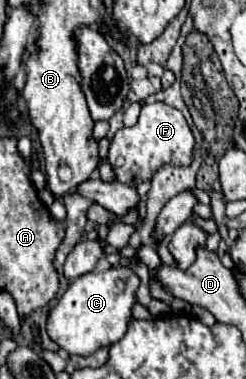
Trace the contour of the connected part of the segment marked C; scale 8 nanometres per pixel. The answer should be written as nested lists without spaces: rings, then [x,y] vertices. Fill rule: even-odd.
[[[111,267],[107,271],[91,271],[77,277],[47,317],[47,335],[69,355],[91,355],[97,347],[113,345],[125,335],[131,321],[131,307],[137,301],[135,293],[139,277],[131,269]]]

